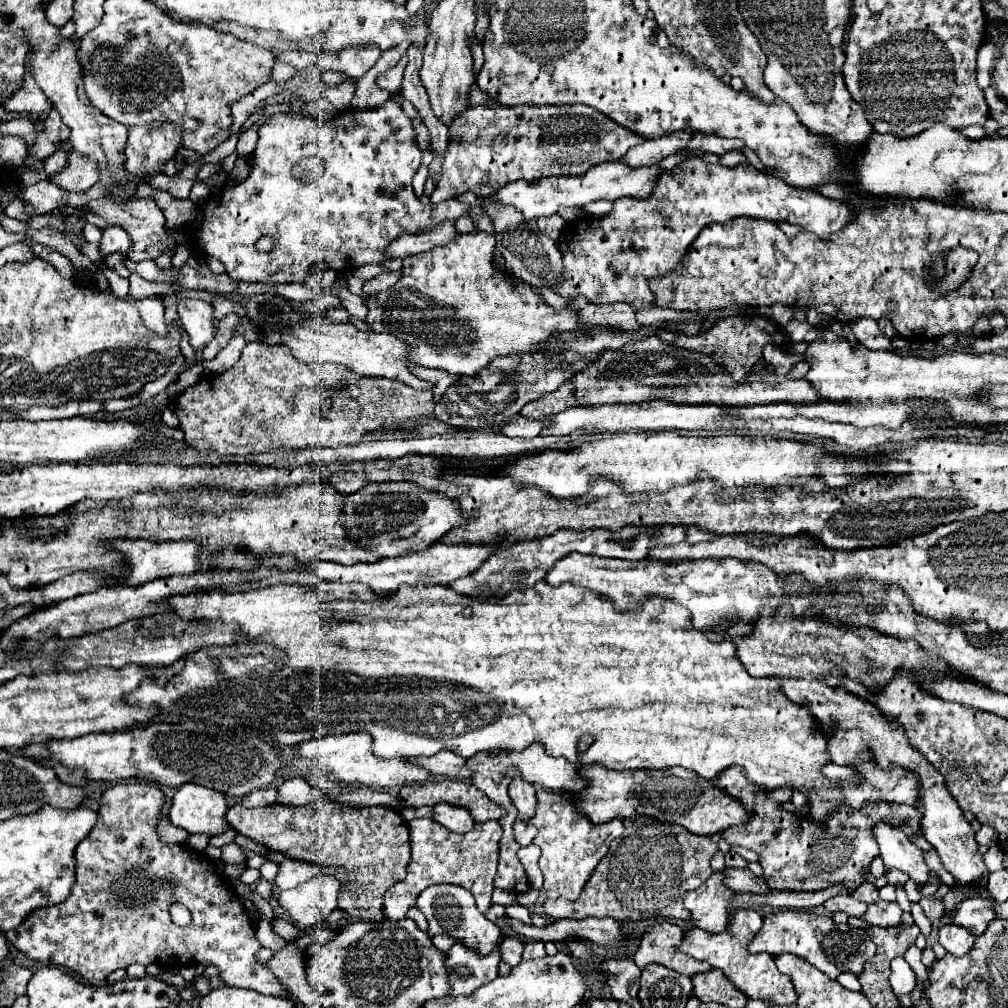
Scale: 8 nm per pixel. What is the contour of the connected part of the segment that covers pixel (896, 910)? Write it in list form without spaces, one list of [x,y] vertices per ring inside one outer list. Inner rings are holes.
[[[878,899],[876,903],[868,905],[868,911],[862,915],[862,919],[866,919],[868,923],[872,925],[878,925],[878,927],[894,927],[896,923],[900,923],[902,919],[902,909],[900,905],[894,901],[884,901],[884,899]]]

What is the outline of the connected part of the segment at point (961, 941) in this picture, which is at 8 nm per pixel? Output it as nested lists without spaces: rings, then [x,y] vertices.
[[[942,925],[940,927],[940,945],[952,955],[966,955],[974,945],[974,935],[964,931],[964,927]]]

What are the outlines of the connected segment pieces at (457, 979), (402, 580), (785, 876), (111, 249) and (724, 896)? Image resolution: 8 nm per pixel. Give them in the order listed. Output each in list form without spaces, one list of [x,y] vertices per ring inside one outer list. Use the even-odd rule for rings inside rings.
[[[454,943],[448,951],[448,973],[452,975],[452,997],[470,995],[476,987],[492,981],[498,975],[500,963],[500,945],[494,947],[488,955],[466,947],[462,943]]]
[[[434,543],[424,551],[404,555],[404,557],[390,557],[390,559],[380,559],[376,563],[356,563],[356,565],[338,565],[330,561],[312,561],[308,567],[324,581],[340,581],[340,583],[366,583],[372,587],[376,593],[388,593],[396,591],[400,585],[450,585],[452,581],[470,575],[492,555],[494,547],[446,547],[444,543]]]
[[[740,767],[724,769],[716,787],[726,795],[738,799],[748,811],[748,821],[742,827],[730,827],[722,833],[722,839],[730,845],[740,845],[758,855],[758,863],[764,869],[764,879],[770,889],[788,891],[818,891],[832,883],[844,883],[848,889],[862,883],[862,869],[868,869],[870,861],[878,855],[878,845],[872,837],[874,823],[888,821],[902,827],[906,823],[906,835],[920,833],[916,827],[916,811],[912,805],[888,805],[888,803],[864,803],[860,809],[840,807],[826,821],[824,827],[812,819],[802,819],[796,813],[784,811],[778,803],[772,803],[764,789],[748,783]]]
[[[109,225],[103,230],[102,235],[99,250],[103,258],[115,252],[126,255],[131,245],[131,239],[122,227]]]
[[[712,873],[704,887],[688,891],[684,895],[684,905],[692,911],[692,923],[704,931],[720,933],[728,927],[730,905],[734,901],[734,891],[724,885],[722,873]]]

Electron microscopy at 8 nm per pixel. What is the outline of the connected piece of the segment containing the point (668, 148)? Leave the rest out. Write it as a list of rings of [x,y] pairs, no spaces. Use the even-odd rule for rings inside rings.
[[[678,131],[658,139],[648,139],[642,145],[632,147],[632,151],[628,151],[622,161],[628,167],[652,167],[660,163],[664,157],[686,149],[688,139],[690,139],[690,131]]]

